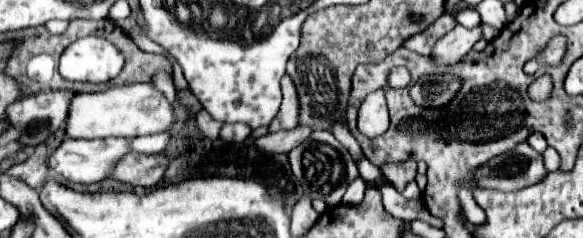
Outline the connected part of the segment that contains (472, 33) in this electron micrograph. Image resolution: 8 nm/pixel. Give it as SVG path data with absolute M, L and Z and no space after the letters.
M456 25L450 33L446 33L432 49L432 55L436 59L436 63L446 65L446 63L456 63L458 59L462 59L476 41L482 39L482 29L474 27L474 29L466 29L462 25Z

